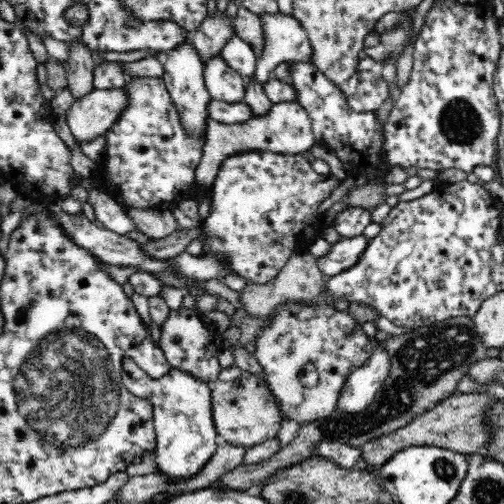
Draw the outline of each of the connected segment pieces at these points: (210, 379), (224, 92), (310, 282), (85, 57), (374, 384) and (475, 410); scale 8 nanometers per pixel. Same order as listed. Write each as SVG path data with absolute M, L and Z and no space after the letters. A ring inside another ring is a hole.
M181 307L171 310L170 317L162 322L159 346L164 351L167 361L174 368L210 385L218 380L223 370L218 361L218 352L221 347L216 345L212 332L206 327L206 322L200 320L200 317L203 316L194 309Z
M221 56L210 57L203 68L203 79L212 99L235 106L244 104L245 81Z
M306 251L288 259L288 263L284 266L280 275L269 284L248 284L239 292L240 302L250 315L256 318L269 317L278 304L284 304L288 300L314 303L316 298L324 293L324 287L326 287L328 278L317 266L316 258Z
M71 41L68 45L69 58L64 63L67 67L67 87L74 100L90 94L94 86L94 52L80 41Z
M376 345L370 358L346 380L336 410L343 413L362 412L372 404L391 371L390 354L384 347Z
M456 393L436 403L430 410L416 415L406 426L386 433L361 447L361 456L366 464L383 465L396 452L412 445L436 445L464 455L472 455L486 447L492 431L486 423L486 410L496 402L494 397L484 393Z

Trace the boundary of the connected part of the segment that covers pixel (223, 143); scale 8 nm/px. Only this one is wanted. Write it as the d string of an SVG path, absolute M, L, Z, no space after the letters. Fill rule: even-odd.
M297 100L273 104L268 114L252 116L241 123L222 124L210 116L206 122L205 144L202 160L196 168L196 182L199 186L207 188L213 184L226 156L236 156L243 151L256 152L256 150L278 154L298 154L310 150L314 144L318 143L312 132L312 121L308 117L308 112Z

